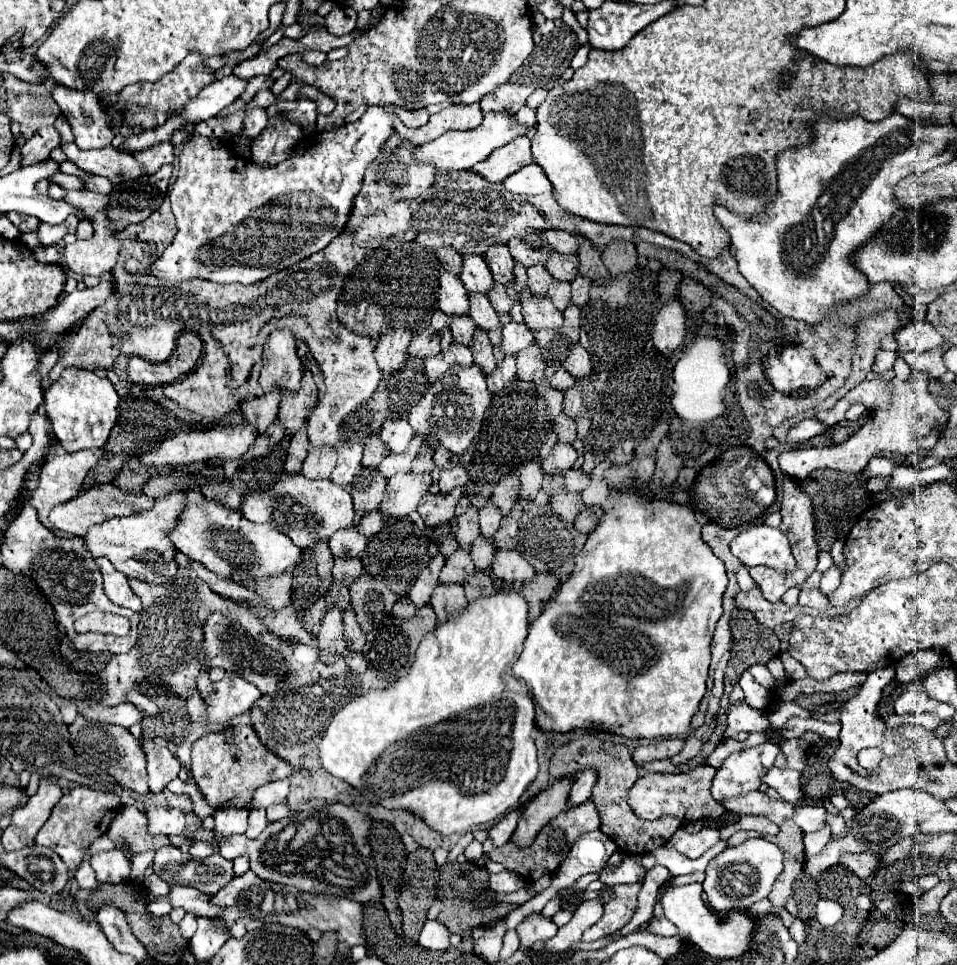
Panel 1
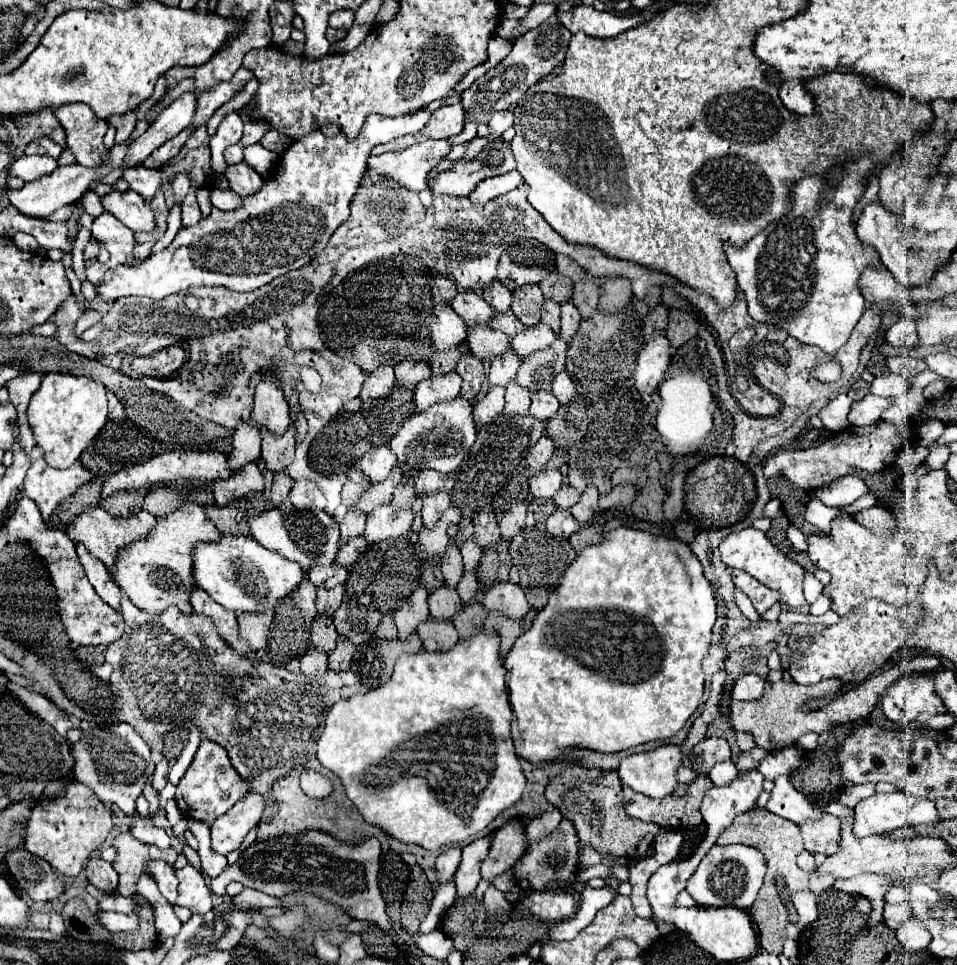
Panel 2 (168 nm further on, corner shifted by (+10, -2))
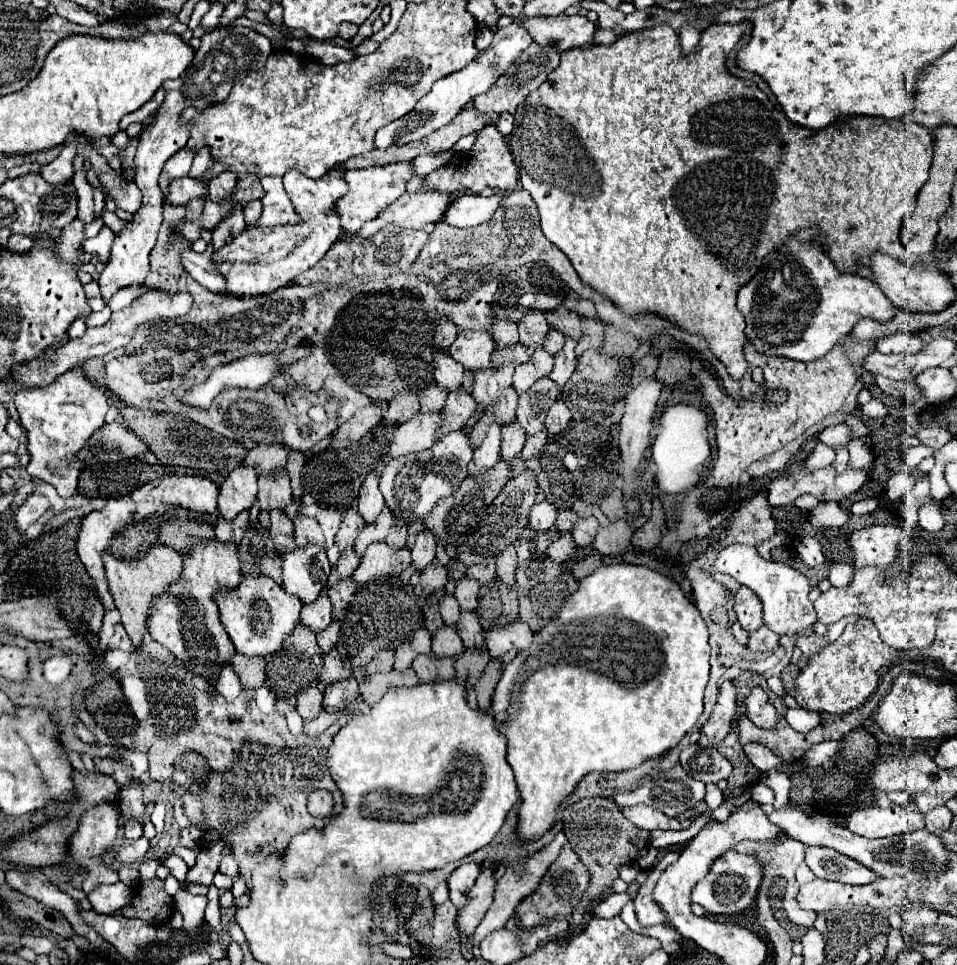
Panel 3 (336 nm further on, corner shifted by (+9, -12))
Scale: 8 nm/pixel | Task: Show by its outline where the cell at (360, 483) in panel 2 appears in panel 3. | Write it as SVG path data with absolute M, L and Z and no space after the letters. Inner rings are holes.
M348 508L348 512L344 512L344 520L340 524L340 530L338 530L336 538L334 538L340 554L348 546L354 546L354 542L356 542L356 538L358 538L358 534L360 534L362 528L364 528L364 520L360 518L358 510L356 508Z

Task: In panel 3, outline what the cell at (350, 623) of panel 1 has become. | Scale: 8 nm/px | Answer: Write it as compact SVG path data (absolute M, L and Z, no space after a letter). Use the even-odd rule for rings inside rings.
M348 678L348 680L342 680L342 682L336 682L336 684L330 684L326 686L324 690L324 710L328 712L338 712L338 710L344 710L348 708L350 704L354 704L358 700L358 684L354 678Z

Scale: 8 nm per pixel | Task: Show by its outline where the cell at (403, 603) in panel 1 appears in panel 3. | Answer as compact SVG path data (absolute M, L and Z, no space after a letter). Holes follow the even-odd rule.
M382 650L366 668L368 674L372 672L388 672L392 670L392 664L394 664L394 652L392 650Z

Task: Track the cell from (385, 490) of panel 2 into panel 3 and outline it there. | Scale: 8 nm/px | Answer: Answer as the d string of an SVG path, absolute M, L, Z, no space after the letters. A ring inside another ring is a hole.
M384 508L384 510L380 512L378 520L376 520L374 524L368 524L368 526L360 532L360 536L358 536L356 544L354 544L354 548L356 548L356 552L358 552L360 558L364 556L368 544L372 544L372 542L384 542L386 534L388 534L388 530L390 530L392 526L392 520L394 520L394 518L392 518L390 510Z

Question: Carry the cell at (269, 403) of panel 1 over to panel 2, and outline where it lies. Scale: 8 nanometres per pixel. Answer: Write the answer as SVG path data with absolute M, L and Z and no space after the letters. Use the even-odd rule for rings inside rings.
M239 420L239 426L233 434L233 450L229 454L229 468L241 470L245 464L261 456L261 430L251 426L245 420Z

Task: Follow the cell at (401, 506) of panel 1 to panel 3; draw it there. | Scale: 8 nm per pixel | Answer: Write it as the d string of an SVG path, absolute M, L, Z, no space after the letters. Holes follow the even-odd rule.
M370 544L360 566L356 568L352 580L356 586L364 586L370 582L380 582L380 576L398 576L410 566L410 550L400 548L394 550L388 544Z

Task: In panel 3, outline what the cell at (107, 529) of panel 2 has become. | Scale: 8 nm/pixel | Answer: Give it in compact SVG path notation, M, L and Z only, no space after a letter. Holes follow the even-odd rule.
M156 544L144 554L140 560L116 560L110 552L104 552L104 564L106 564L106 576L110 584L110 592L114 596L116 610L120 612L120 624L128 632L130 640L134 642L136 652L140 652L140 646L144 642L144 636L148 634L148 616L152 610L152 600L162 596L170 590L170 586L180 580L182 574L182 556L178 552L172 552L170 546Z

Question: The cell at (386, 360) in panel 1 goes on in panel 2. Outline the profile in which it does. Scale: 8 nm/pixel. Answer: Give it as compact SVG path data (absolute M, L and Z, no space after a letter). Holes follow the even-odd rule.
M385 362L381 364L379 368L375 368L373 372L367 374L365 382L363 382L363 390L361 390L361 400L363 404L371 404L371 400L375 398L381 398L385 394L391 392L395 384L395 376L393 376L393 364L391 362Z

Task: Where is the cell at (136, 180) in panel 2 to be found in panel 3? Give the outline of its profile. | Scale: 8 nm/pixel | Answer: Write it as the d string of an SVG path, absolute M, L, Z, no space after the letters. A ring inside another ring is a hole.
M178 178L170 182L170 196L168 202L174 204L188 204L194 198L208 198L208 188L200 180L192 178Z

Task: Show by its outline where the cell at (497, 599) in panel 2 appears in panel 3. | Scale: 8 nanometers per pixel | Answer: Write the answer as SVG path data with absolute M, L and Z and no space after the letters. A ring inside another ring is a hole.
M516 620L512 622L508 628L498 628L498 630L488 630L484 634L486 638L486 646L490 652L490 658L502 658L504 654L508 654L510 650L516 652L524 652L524 648L528 648L532 644L532 632L528 628L528 624Z

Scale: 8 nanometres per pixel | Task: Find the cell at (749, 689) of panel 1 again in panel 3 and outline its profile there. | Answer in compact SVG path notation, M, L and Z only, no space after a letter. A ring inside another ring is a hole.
M754 688L746 698L746 716L760 728L766 728L766 730L776 728L776 720L778 720L776 710L762 688Z

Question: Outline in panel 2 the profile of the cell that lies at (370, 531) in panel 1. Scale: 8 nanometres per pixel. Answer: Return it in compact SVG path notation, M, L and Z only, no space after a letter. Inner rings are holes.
M361 536L361 538L351 538L351 542L345 542L345 544L339 548L335 560L337 560L339 564L343 562L345 566L351 566L365 548L367 548L367 542L363 542L363 536Z

